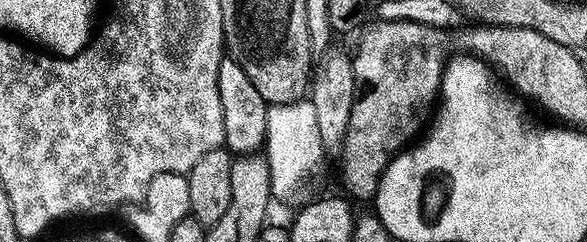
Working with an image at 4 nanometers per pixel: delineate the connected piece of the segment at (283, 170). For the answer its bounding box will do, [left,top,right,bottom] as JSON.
[264,98,326,201]

